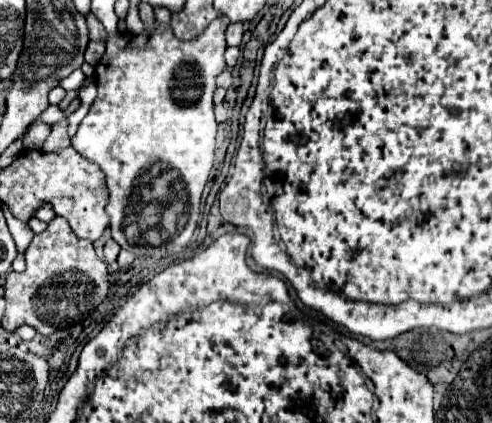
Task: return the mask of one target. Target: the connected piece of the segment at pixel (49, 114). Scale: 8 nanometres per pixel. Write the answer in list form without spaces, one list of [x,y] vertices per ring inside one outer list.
[[[50,105],[38,119],[40,121],[44,121],[44,123],[48,123],[48,125],[52,125],[52,123],[56,123],[56,121],[60,121],[60,119],[64,119],[66,115],[64,115],[64,111],[60,109],[60,107],[54,107],[54,105]]]

